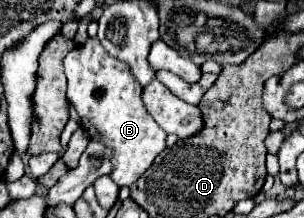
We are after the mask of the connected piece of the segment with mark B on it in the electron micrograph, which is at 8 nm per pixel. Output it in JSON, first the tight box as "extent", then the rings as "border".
{"extent":[65,37,167,187],"border":[[[89,37],[65,57],[65,75],[69,81],[67,99],[81,117],[81,127],[91,139],[115,149],[111,179],[119,187],[131,187],[165,149],[167,133],[161,131],[141,101],[141,87],[121,61],[109,57],[97,37]]]}

